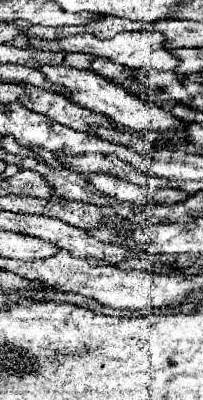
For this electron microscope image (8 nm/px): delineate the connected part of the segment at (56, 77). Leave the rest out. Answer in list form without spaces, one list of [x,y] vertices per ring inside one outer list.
[[[41,66],[39,68],[45,78],[51,84],[57,84],[63,88],[63,94],[73,102],[79,104],[83,108],[89,108],[93,112],[101,112],[105,116],[111,116],[119,126],[125,126],[129,130],[135,132],[147,132],[147,130],[159,130],[159,132],[171,132],[181,136],[185,124],[175,120],[169,112],[165,112],[163,108],[143,102],[141,98],[135,98],[131,94],[127,94],[121,86],[115,86],[113,82],[101,78],[99,74],[95,74],[93,70],[75,70],[75,68],[65,68],[65,66]]]

